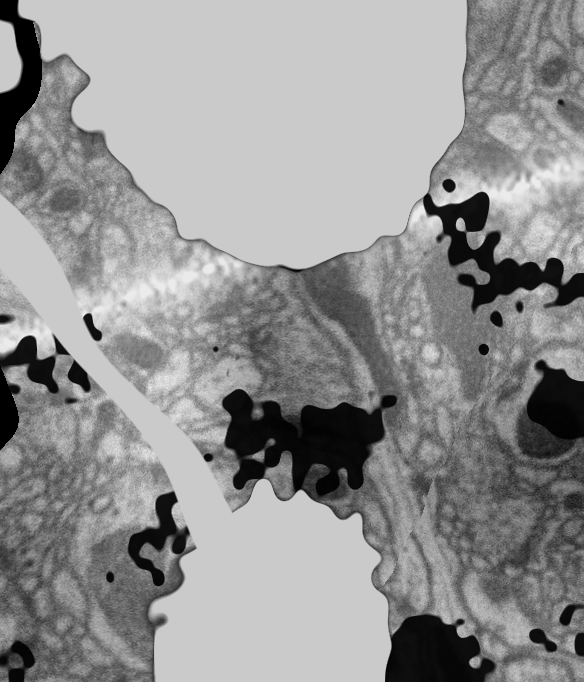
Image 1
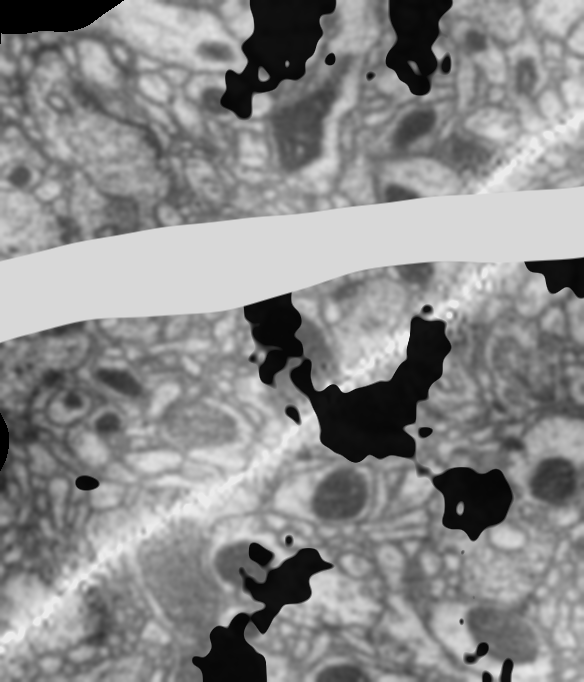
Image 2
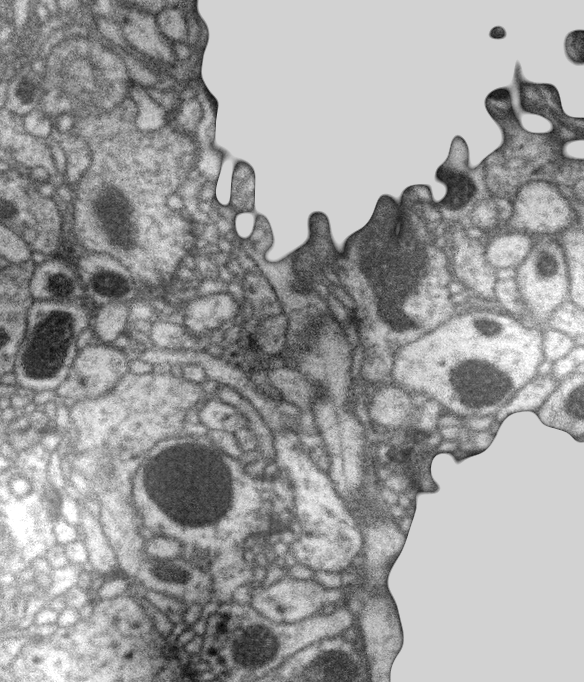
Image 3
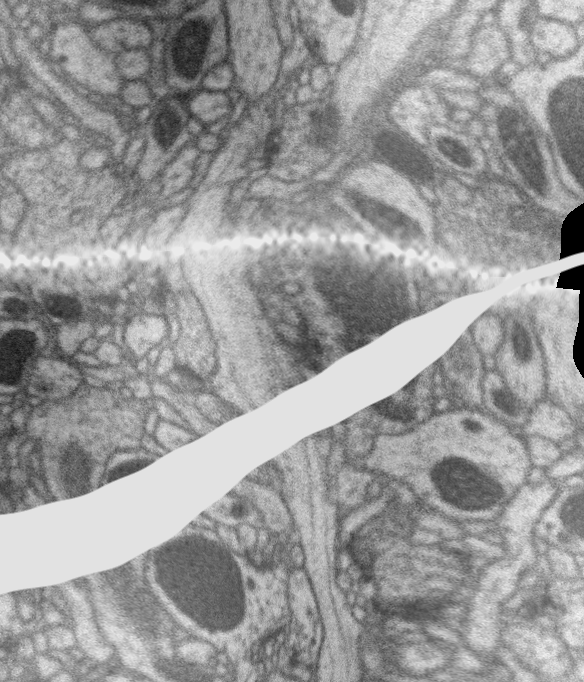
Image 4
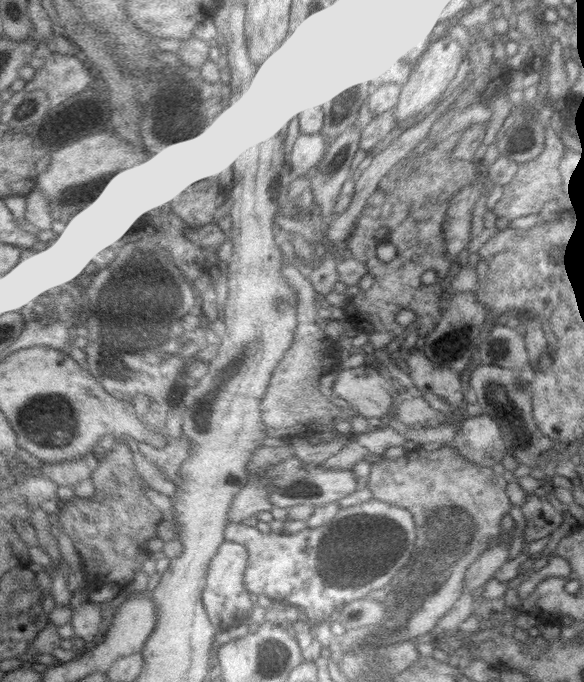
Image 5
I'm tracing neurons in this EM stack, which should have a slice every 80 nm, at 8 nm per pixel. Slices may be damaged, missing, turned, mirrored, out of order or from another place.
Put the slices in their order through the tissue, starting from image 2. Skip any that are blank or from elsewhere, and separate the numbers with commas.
2, 1, 5, 4, 3

